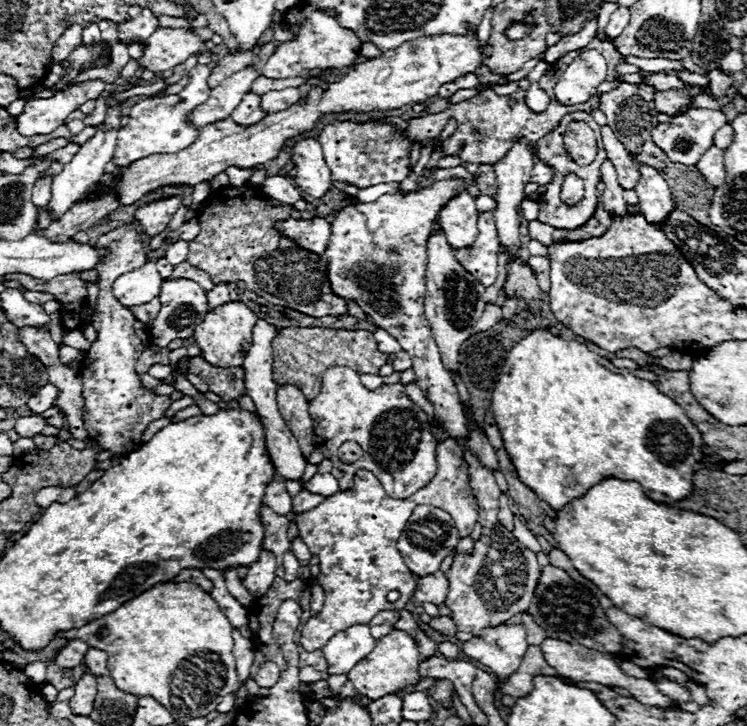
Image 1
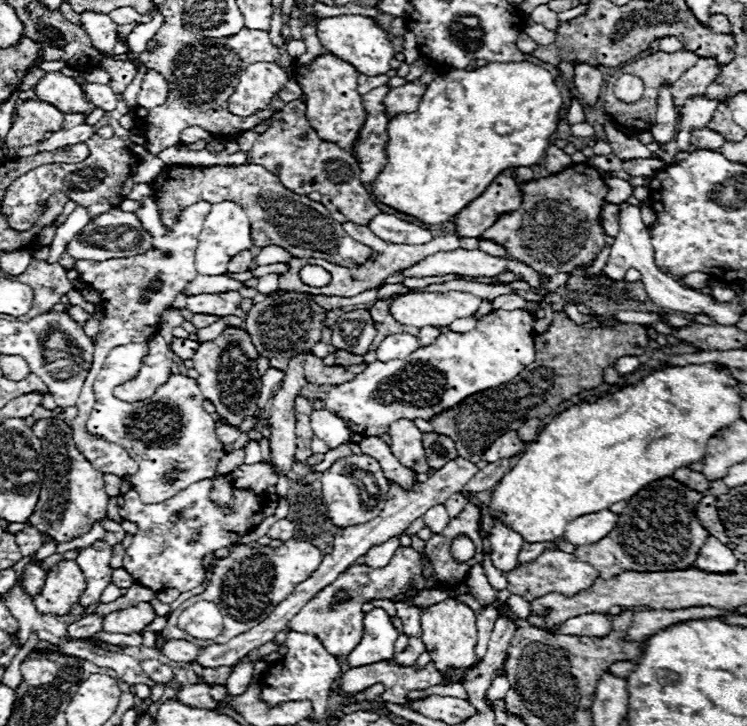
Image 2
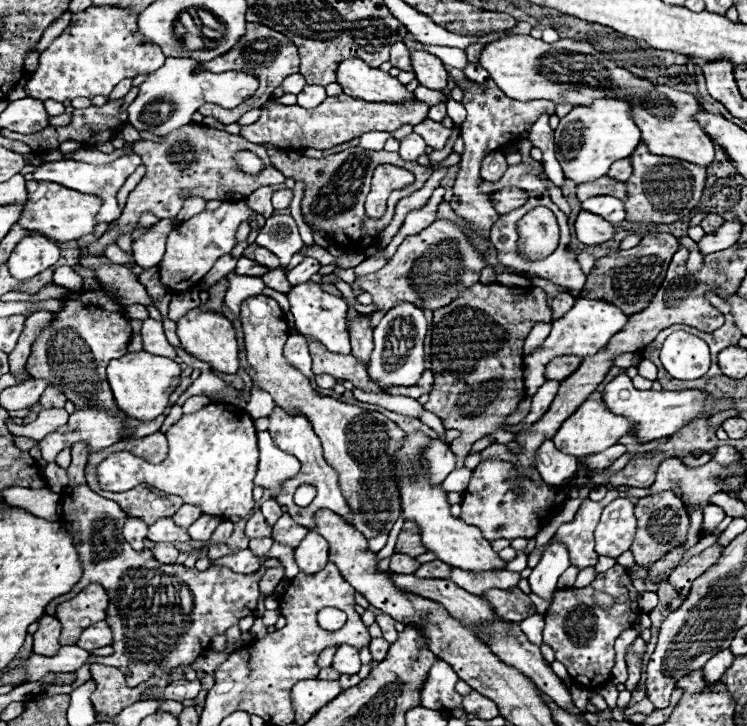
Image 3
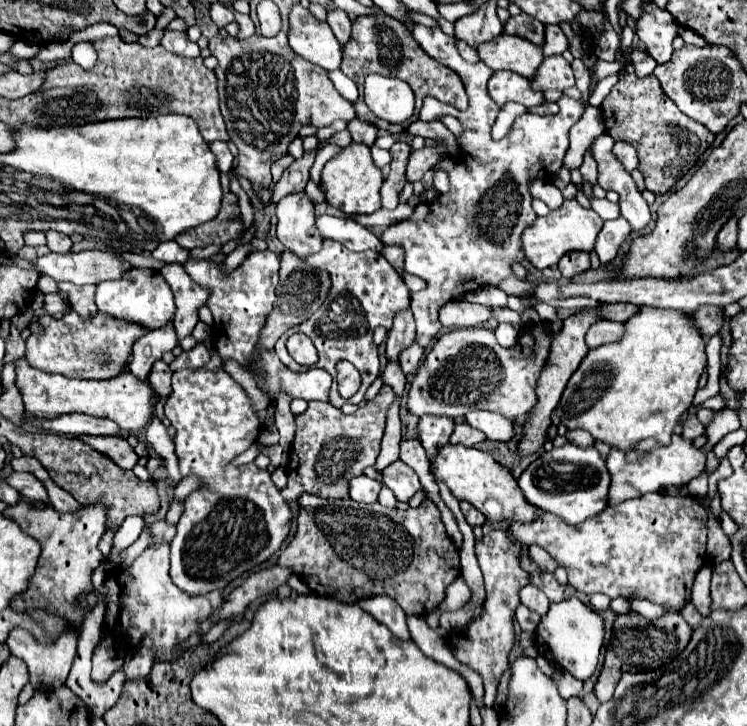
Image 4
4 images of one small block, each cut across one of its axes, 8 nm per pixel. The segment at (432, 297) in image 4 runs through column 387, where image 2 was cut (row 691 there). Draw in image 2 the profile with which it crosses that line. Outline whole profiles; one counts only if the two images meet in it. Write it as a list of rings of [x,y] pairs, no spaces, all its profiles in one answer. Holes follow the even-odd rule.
[[[242,662],[242,664],[236,664],[236,668],[232,670],[228,682],[226,682],[226,688],[228,688],[228,694],[232,696],[238,696],[242,692],[246,692],[248,684],[252,682],[254,678],[254,670],[252,670],[254,662]]]

